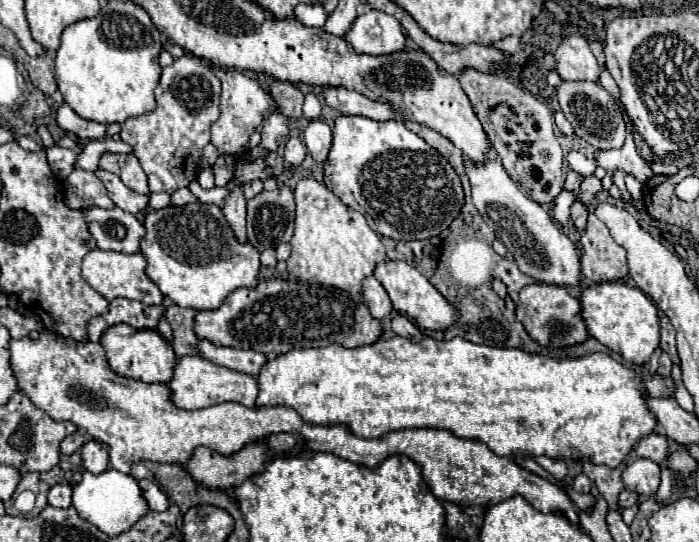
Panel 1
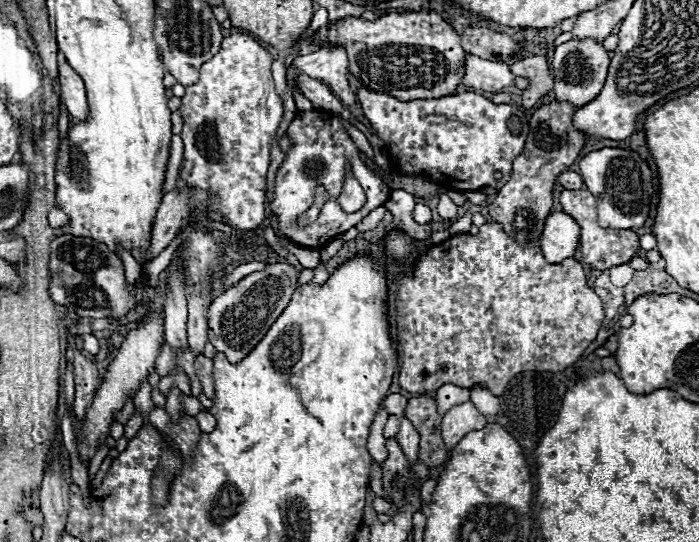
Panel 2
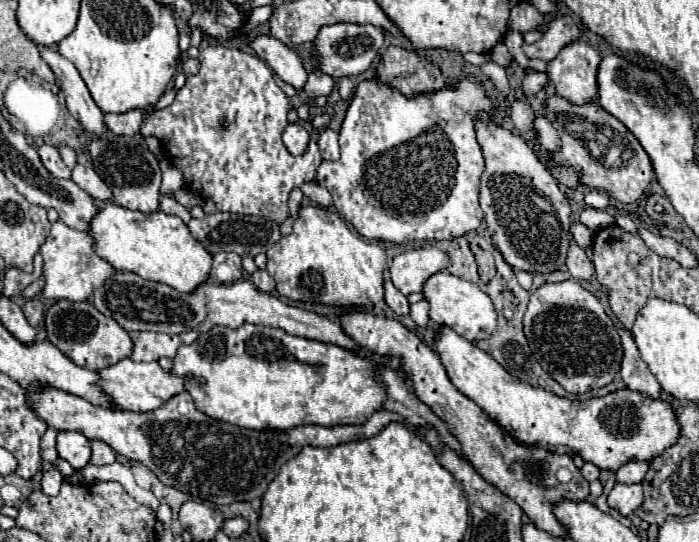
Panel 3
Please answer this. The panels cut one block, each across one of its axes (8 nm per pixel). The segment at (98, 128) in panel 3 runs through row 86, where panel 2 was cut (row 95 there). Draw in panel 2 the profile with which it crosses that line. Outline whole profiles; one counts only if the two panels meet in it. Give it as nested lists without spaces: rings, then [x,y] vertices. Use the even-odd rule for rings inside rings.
[[[60,66],[60,96],[68,106],[68,112],[76,120],[88,120],[88,98],[86,98],[86,88],[82,78],[68,66]]]

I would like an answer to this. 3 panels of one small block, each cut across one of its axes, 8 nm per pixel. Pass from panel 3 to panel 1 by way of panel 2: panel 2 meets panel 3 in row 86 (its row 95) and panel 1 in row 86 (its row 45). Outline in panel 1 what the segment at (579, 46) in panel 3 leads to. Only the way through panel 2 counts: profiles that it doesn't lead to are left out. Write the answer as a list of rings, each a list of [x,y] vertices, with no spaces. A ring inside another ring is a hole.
[[[562,82],[558,92],[558,102],[564,116],[574,126],[578,138],[592,144],[596,150],[620,148],[624,142],[624,118],[620,106],[608,96],[608,92],[596,82]]]

